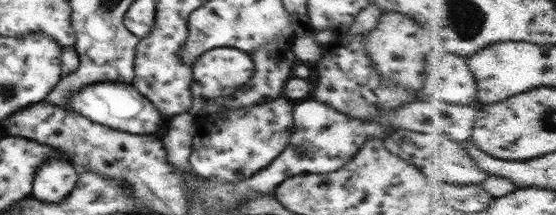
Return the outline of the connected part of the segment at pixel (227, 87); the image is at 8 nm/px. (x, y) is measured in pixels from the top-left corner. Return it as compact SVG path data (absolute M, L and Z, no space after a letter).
M216 48L206 51L198 57L193 64L193 78L191 87L192 101L191 113L199 114L205 111L208 104L214 100L221 100L230 96L242 85L246 85L254 75L254 59L249 53L234 48Z

